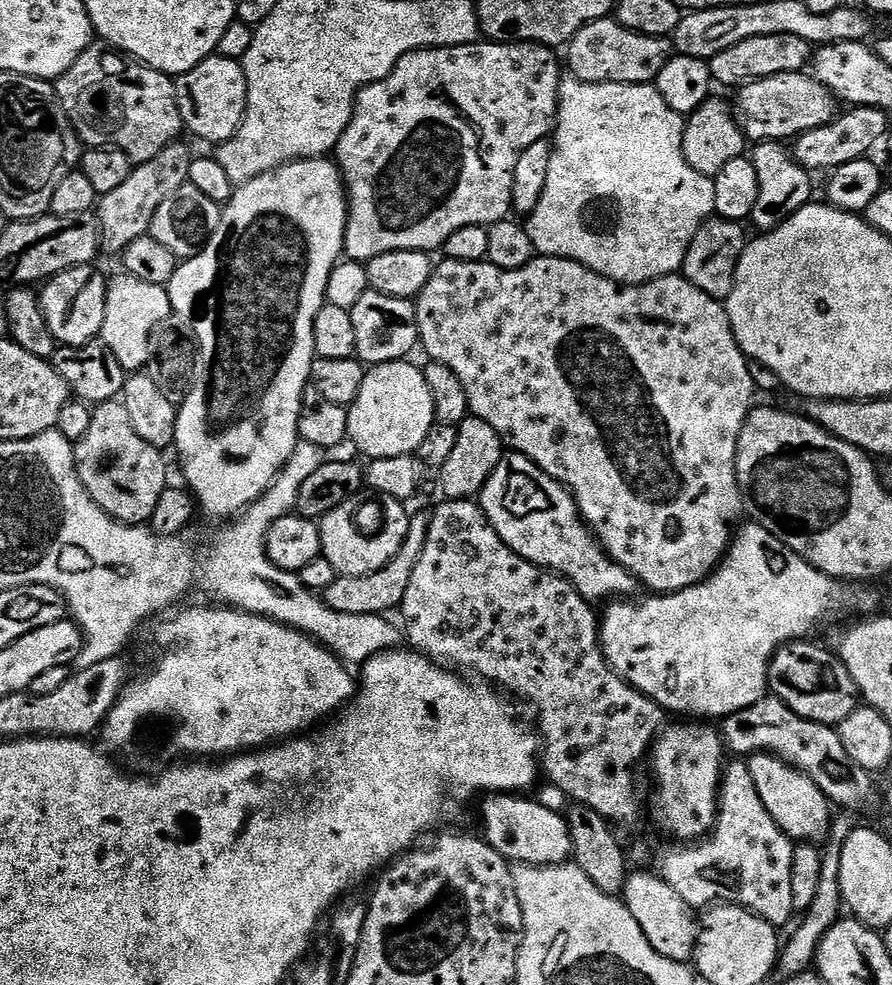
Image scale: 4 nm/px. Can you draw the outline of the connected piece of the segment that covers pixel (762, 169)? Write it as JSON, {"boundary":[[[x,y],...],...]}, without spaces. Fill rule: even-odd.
{"boundary":[[[762,140],[753,143],[750,148],[750,159],[754,170],[758,170],[758,202],[754,202],[754,210],[750,224],[760,228],[761,233],[772,231],[784,220],[789,220],[802,205],[809,203],[812,196],[812,180],[809,169],[803,168],[796,161],[787,143],[779,140]]]}

